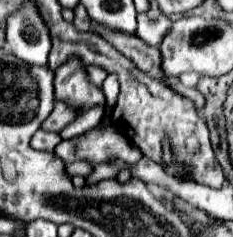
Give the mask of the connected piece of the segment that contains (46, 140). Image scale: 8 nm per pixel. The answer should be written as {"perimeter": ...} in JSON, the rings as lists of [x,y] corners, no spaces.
{"perimeter":[[[39,129],[33,137],[31,137],[31,147],[37,151],[53,151],[55,145],[61,141],[61,137],[57,133],[49,133]]]}

